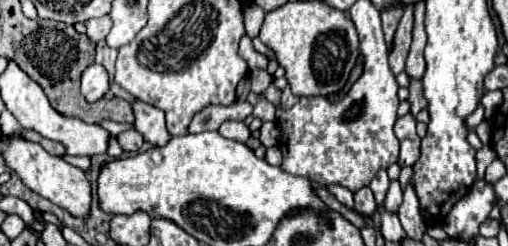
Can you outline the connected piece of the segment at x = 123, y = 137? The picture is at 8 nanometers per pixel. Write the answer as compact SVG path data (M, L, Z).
M127 129L121 135L117 135L117 139L119 139L119 145L123 147L123 151L137 151L143 145L143 137L139 135L137 129Z

